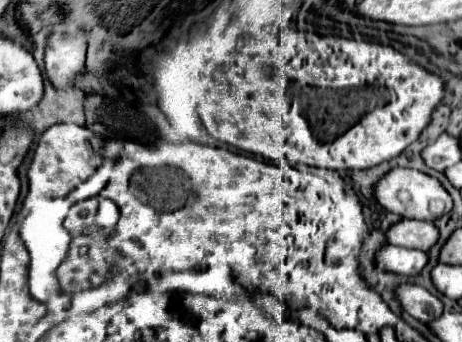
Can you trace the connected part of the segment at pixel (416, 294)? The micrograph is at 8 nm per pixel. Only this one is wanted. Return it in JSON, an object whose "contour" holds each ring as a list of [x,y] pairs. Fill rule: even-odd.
{"contour":[[[403,284],[397,288],[401,306],[417,320],[429,324],[443,314],[443,302],[417,284]]]}

